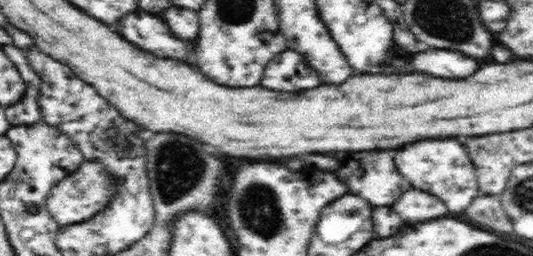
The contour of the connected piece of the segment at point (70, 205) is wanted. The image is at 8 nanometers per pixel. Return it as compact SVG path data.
M84 160L83 164L71 174L63 178L52 188L46 202L49 215L60 227L87 222L89 218L96 217L101 210L113 202L113 198L120 193L120 178L116 178L103 162Z

